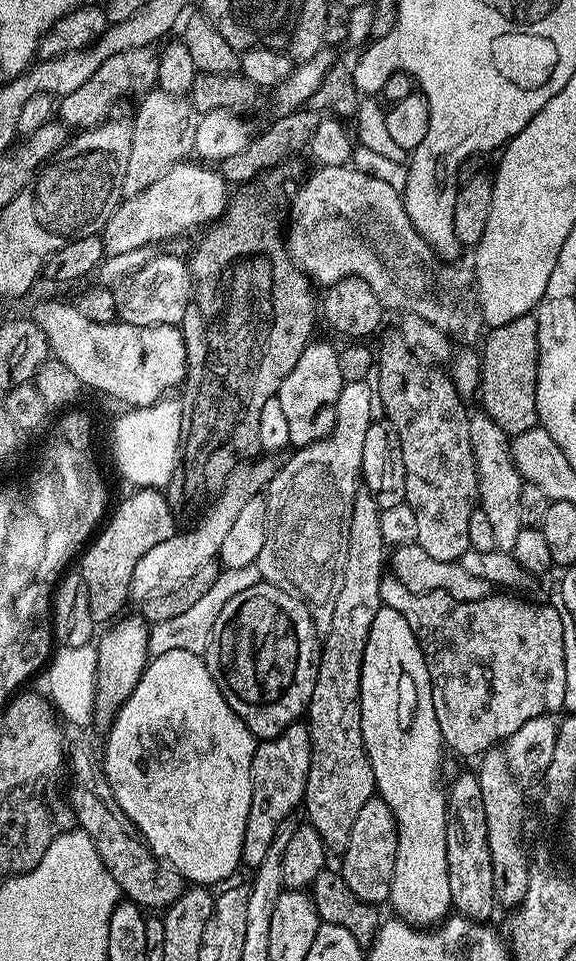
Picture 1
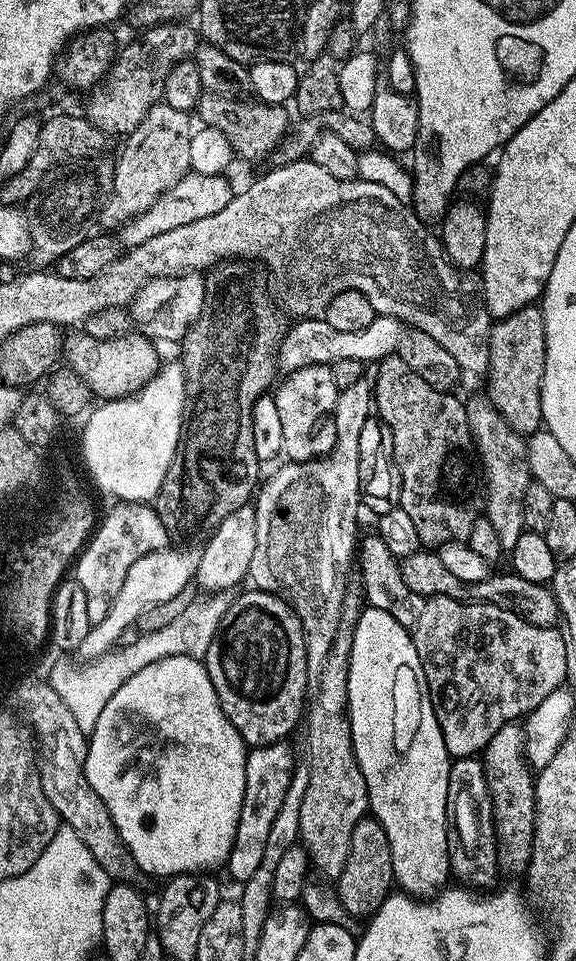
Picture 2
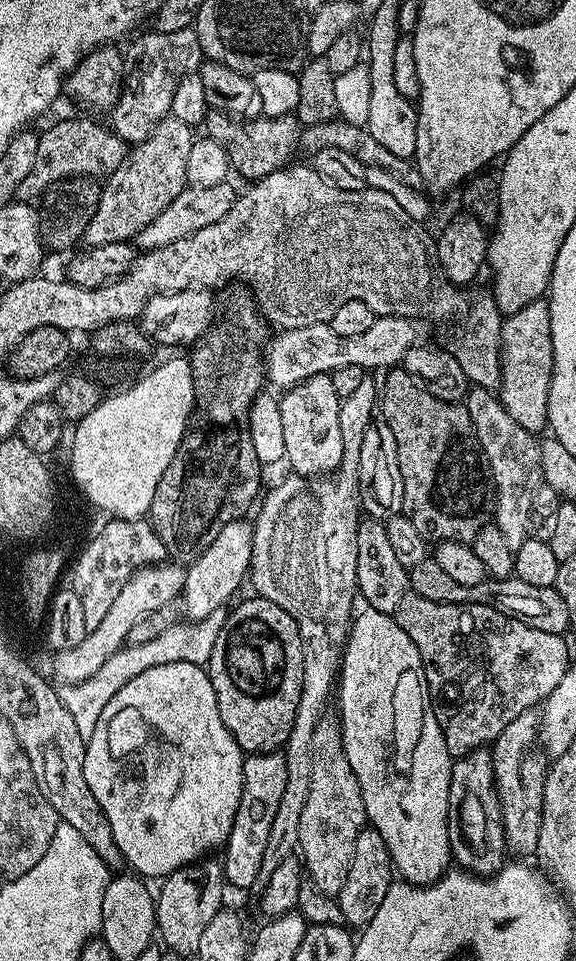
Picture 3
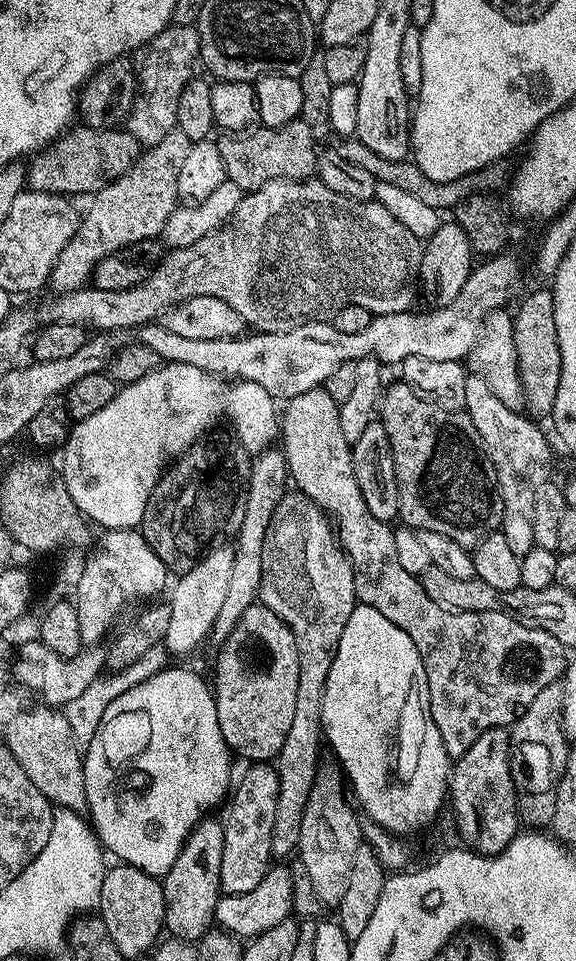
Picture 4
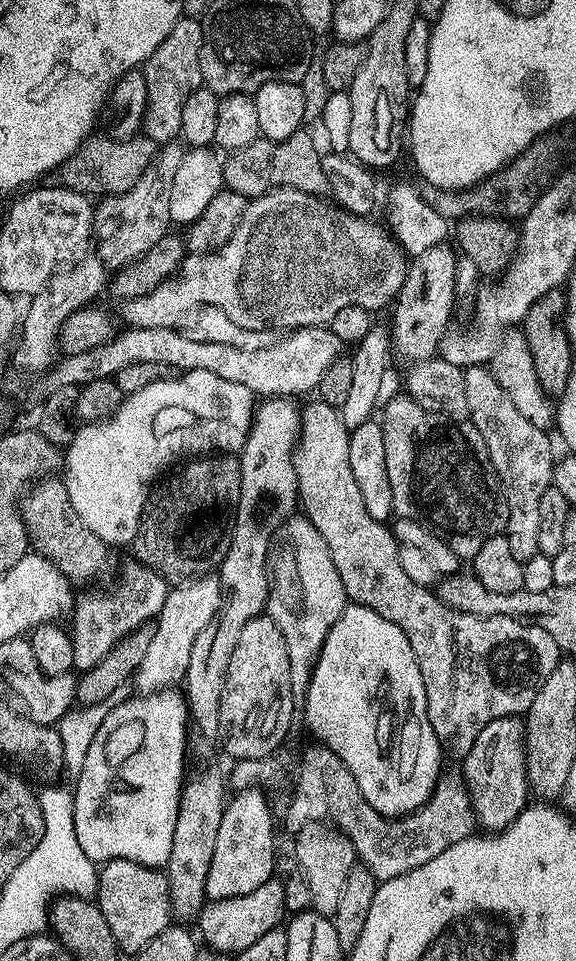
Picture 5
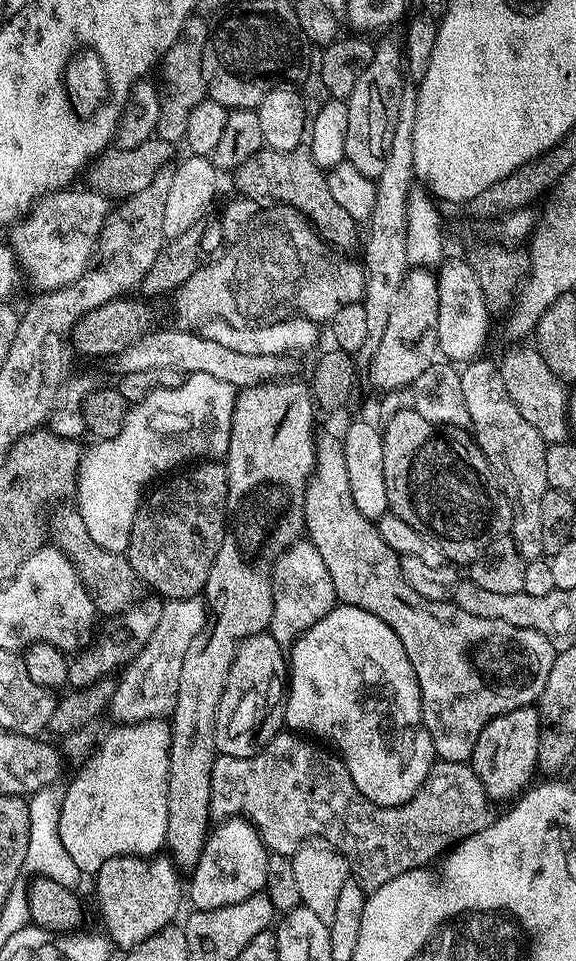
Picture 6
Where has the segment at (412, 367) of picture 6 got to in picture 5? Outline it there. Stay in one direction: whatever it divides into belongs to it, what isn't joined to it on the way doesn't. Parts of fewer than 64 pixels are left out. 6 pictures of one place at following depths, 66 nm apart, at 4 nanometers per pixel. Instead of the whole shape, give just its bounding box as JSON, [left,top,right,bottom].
[391,242,458,362]

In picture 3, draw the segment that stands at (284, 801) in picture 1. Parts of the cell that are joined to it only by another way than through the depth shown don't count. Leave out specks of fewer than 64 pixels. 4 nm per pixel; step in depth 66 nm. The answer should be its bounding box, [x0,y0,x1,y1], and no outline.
[222,750,286,888]

